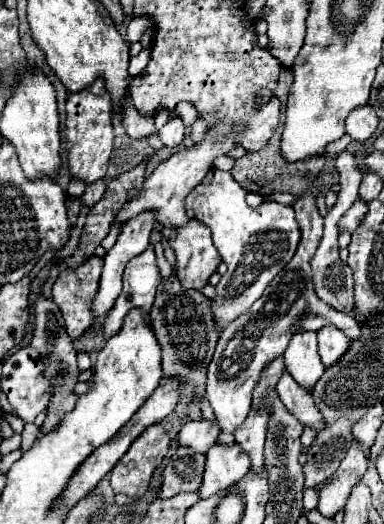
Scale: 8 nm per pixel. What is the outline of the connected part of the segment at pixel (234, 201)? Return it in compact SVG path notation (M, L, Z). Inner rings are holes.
M212 169L186 199L186 209L192 209L196 219L210 227L214 245L228 265L228 273L222 275L222 281L216 285L218 295L212 301L214 319L220 331L260 299L268 283L290 263L300 243L300 227L292 207L263 201L258 209L252 209L246 205L244 197L246 191L230 173Z

